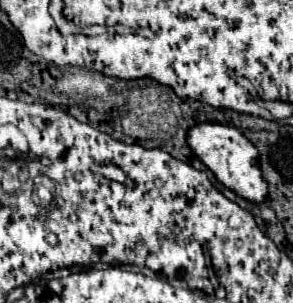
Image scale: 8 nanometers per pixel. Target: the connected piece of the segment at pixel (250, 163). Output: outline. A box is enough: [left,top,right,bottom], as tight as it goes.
[187,123,267,203]

